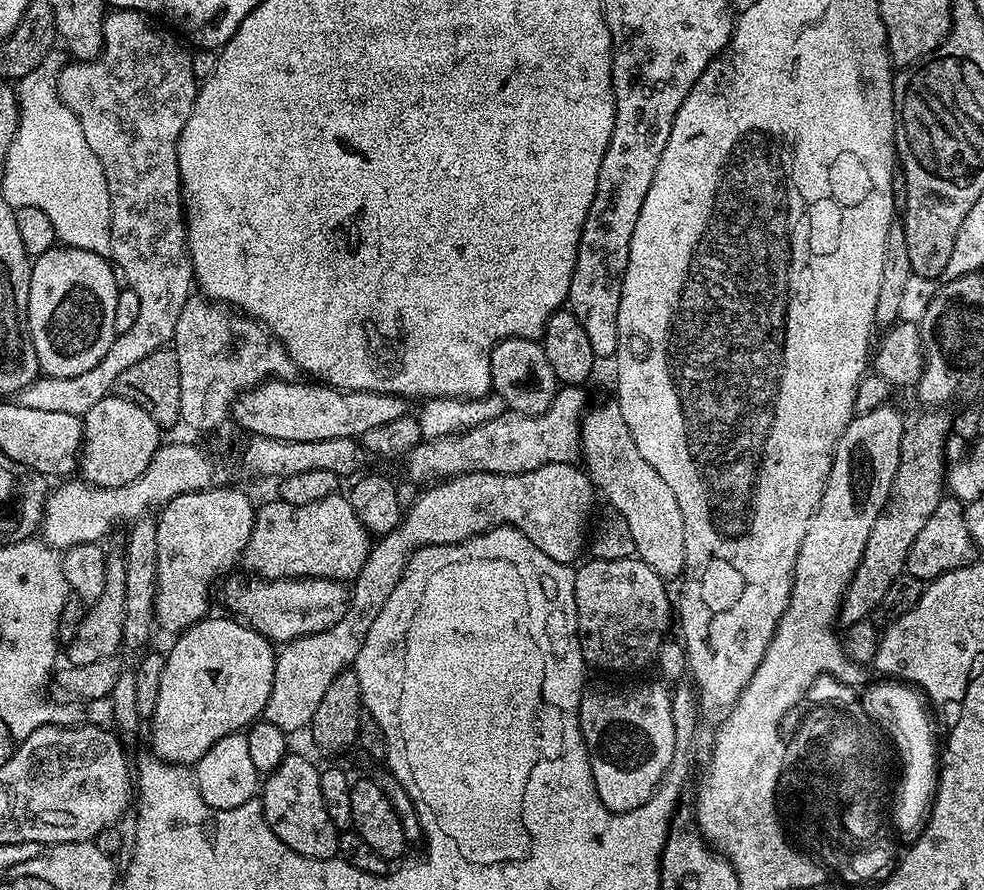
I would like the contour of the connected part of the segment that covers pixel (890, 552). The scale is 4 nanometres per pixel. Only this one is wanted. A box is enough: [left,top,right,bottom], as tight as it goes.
[838,410,952,626]

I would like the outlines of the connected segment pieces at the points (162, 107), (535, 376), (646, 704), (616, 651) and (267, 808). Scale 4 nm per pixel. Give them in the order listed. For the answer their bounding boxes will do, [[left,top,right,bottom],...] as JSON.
[[14,10,198,418],[490,336,558,416],[580,683,674,812],[574,558,674,672],[262,754,340,862]]

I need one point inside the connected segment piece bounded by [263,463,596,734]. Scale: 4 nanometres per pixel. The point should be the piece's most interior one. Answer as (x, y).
(551, 505)

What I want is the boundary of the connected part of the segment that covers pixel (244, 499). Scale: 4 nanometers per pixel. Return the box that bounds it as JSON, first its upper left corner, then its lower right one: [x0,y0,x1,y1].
[153,486,257,634]

